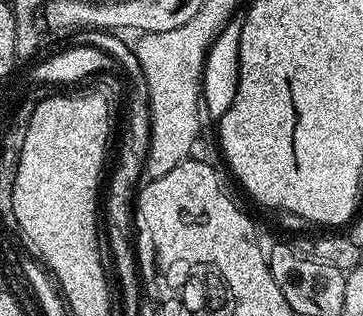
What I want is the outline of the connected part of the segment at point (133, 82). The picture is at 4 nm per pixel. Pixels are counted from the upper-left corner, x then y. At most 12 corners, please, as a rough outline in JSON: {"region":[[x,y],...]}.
{"region":[[78,29],[73,45],[114,58],[133,88],[112,200],[134,196],[149,153],[147,79],[134,46],[108,29]]}

